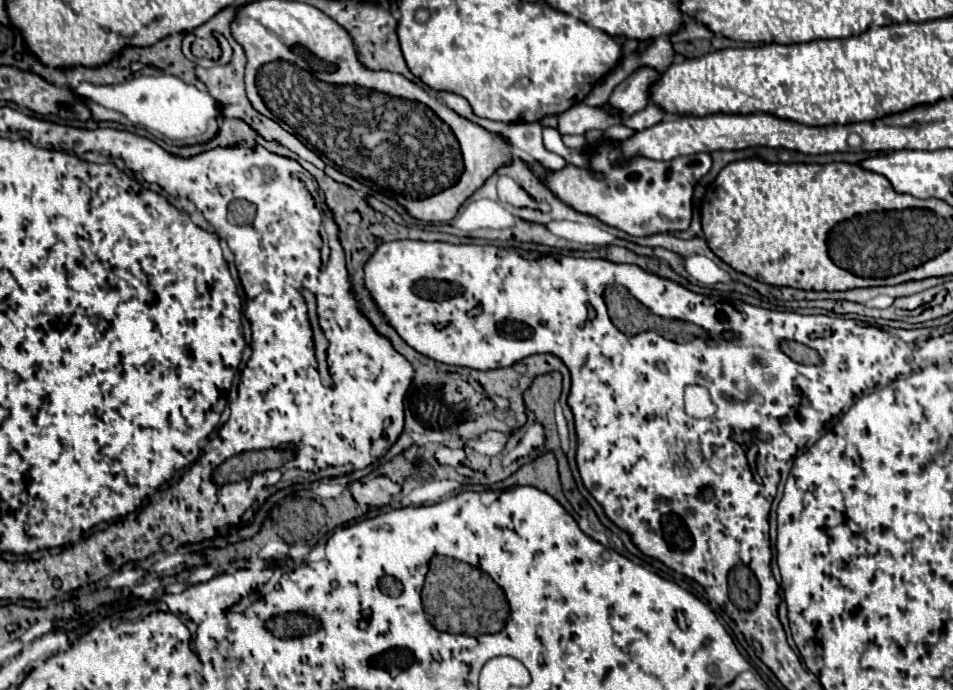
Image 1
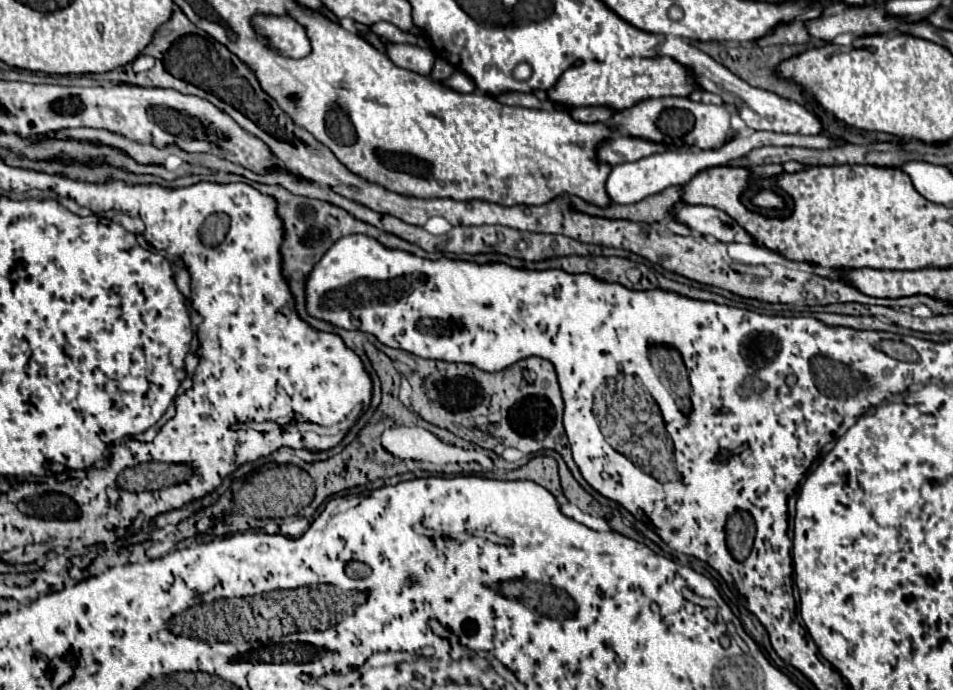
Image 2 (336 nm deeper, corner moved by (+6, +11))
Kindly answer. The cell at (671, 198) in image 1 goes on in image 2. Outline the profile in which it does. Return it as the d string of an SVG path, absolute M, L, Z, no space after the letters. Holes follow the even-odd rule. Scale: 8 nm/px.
M680 202L678 210L674 210L674 216L702 236L714 236L720 242L754 244L754 238L734 218L730 218L726 212L718 208L688 206Z

